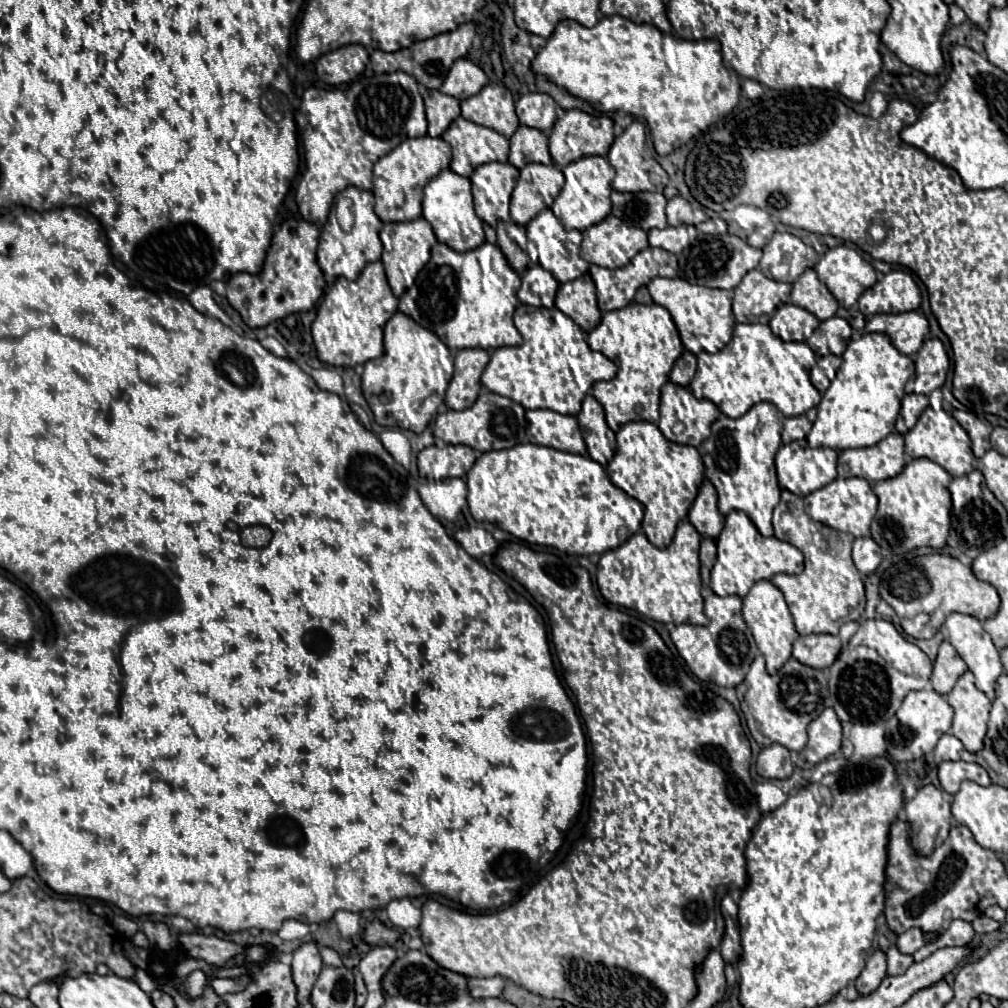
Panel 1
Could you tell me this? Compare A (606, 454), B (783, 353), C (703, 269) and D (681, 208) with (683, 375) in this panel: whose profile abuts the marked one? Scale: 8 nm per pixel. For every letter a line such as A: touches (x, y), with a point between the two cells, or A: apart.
A: apart
B: touches (695, 371)
C: apart
D: apart

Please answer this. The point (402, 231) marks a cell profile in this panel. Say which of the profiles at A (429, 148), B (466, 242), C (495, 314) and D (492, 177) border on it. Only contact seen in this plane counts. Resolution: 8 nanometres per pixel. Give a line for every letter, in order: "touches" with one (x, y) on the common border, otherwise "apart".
A: touches (402, 221)
B: touches (431, 227)
C: touches (418, 272)
D: apart

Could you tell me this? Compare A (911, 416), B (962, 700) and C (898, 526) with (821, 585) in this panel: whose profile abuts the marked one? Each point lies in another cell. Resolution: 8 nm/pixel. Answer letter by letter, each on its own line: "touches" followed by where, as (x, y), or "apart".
A: apart
B: apart
C: apart

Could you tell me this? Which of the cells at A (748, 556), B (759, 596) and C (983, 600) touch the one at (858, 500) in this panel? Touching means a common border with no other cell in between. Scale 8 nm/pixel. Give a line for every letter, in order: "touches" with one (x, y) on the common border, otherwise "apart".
A: apart
B: apart
C: apart

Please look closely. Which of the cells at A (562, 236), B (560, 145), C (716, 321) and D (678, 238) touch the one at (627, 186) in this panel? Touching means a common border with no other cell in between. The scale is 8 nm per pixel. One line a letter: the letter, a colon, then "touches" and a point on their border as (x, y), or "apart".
A: apart
B: touches (610, 146)
C: apart
D: apart

